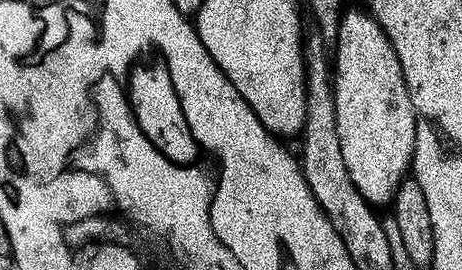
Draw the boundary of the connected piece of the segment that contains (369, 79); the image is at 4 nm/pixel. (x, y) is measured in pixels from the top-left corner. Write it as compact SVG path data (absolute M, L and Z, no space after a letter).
M350 20L339 23L332 81L335 128L338 132L338 144L342 148L342 160L346 160L346 172L350 172L350 180L354 180L358 192L362 192L365 200L372 203L373 207L381 208L380 206L387 207L391 203L404 179L409 177L410 167L416 157L418 119L393 45L383 32L375 33L362 32Z

